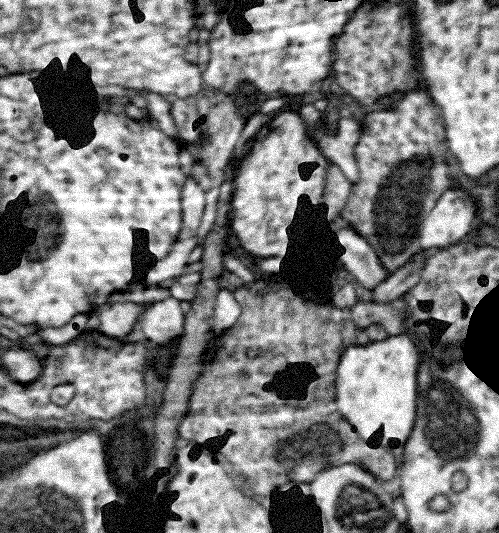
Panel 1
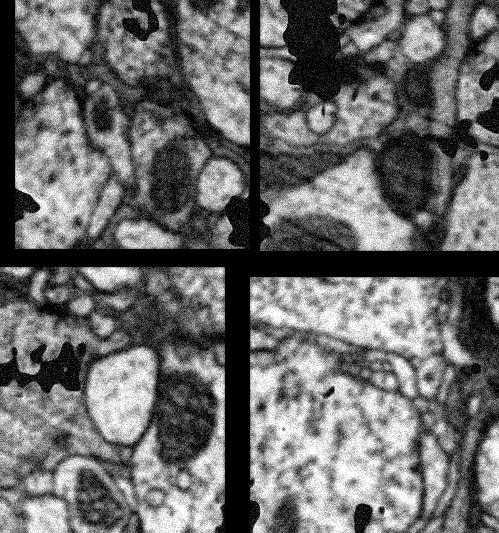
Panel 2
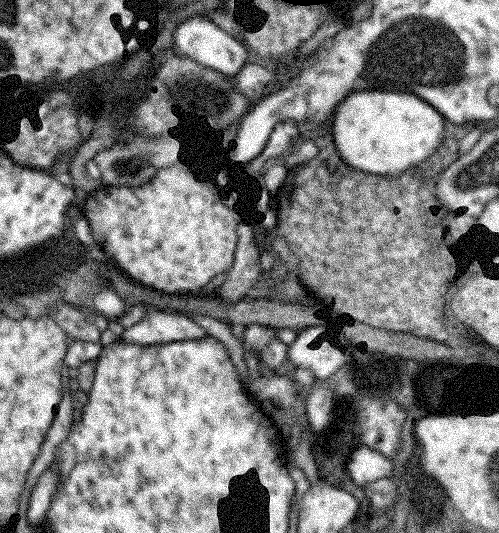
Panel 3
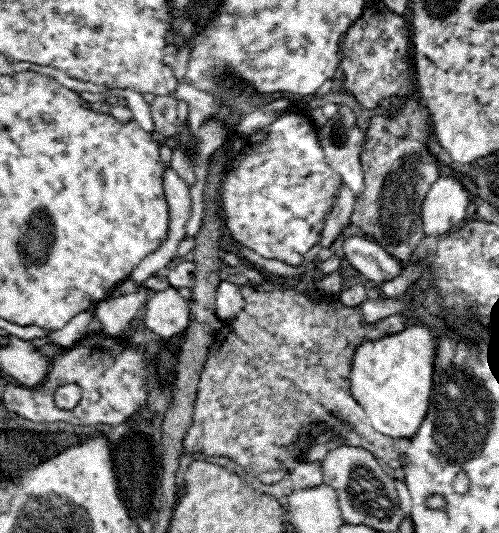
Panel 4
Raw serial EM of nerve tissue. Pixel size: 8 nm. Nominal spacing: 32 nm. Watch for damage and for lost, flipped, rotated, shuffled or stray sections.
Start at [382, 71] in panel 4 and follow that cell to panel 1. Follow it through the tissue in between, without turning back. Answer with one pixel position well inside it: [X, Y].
[373, 57]

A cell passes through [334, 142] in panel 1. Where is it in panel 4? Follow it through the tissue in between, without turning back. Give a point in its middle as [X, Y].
[344, 142]

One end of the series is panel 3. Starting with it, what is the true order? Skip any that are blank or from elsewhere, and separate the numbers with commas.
3, 2, 4, 1

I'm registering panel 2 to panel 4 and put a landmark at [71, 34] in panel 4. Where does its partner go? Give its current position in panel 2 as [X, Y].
[338, 298]

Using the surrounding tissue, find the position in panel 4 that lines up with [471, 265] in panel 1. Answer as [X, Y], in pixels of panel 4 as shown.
[481, 245]

